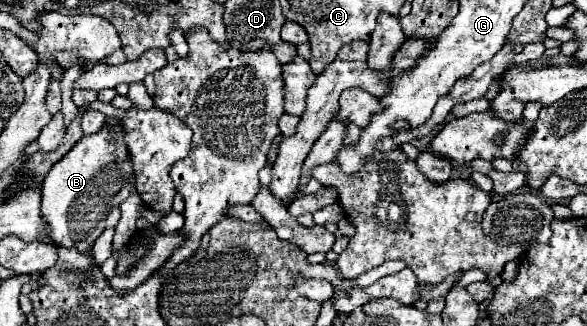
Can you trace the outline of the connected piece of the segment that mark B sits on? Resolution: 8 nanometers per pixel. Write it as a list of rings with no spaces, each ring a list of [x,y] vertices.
[[[108,119],[114,123],[116,133],[120,137],[116,137],[116,143],[108,141],[108,125],[102,127],[102,133],[96,133],[94,137],[84,135],[70,153],[66,153],[44,177],[42,181],[42,219],[46,221],[48,229],[48,237],[50,243],[56,247],[74,247],[78,249],[78,253],[90,253],[94,241],[102,235],[104,227],[106,227],[106,217],[110,213],[112,207],[120,205],[128,195],[130,195],[130,177],[132,177],[132,163],[130,163],[130,155],[128,149],[124,145],[124,129],[122,123],[118,119]]]

